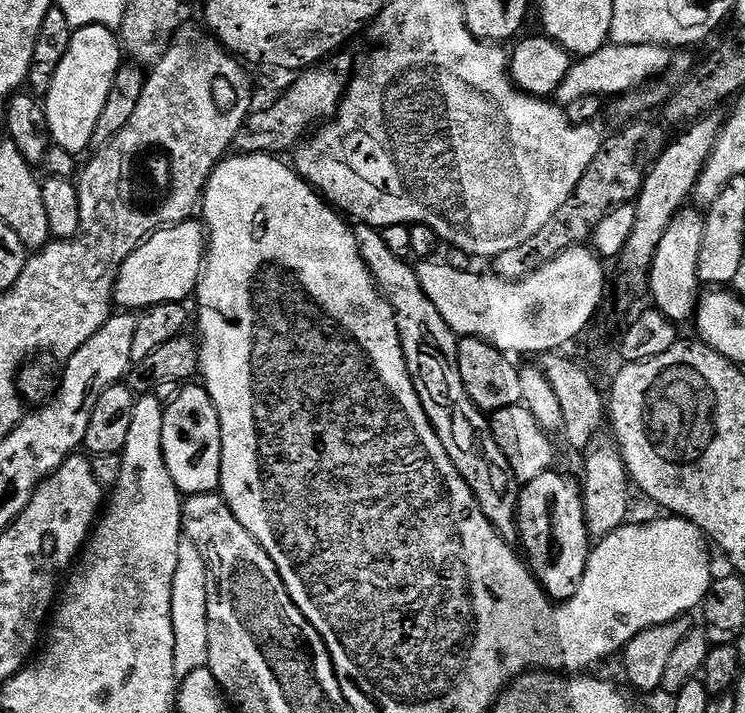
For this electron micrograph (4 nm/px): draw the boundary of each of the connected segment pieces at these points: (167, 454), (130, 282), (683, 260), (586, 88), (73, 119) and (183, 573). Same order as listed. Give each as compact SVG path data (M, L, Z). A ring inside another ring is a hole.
M192 382L181 388L184 389L164 408L162 450L166 466L170 470L170 478L174 478L181 493L188 496L215 493L220 487L222 462L222 430L218 410L207 388L199 383Z
M195 219L157 228L144 243L140 244L120 267L116 275L115 303L121 309L145 310L164 303L181 303L195 293L200 283L206 259L206 230Z
M699 207L681 208L666 228L648 272L647 291L652 292L655 311L662 313L677 326L683 326L687 320L689 323L696 315L698 293L702 288L698 274L698 254L704 241L704 217L705 213Z
M608 43L602 50L594 54L579 57L567 72L566 78L559 84L554 94L555 101L563 107L584 96L598 95L603 98L614 98L624 92L630 92L636 87L652 79L661 77L671 62L673 53L669 47L660 44L643 44L642 46L626 46L625 44Z
M95 24L73 31L70 50L66 50L66 58L62 58L62 66L58 66L58 74L54 74L54 82L43 101L51 143L55 147L73 154L89 151L94 126L98 126L102 106L106 106L110 86L121 63L122 45L113 29L100 28Z
M181 539L178 546L178 570L174 570L174 586L170 594L170 614L174 622L174 670L177 677L189 676L194 670L208 666L208 567L194 542Z

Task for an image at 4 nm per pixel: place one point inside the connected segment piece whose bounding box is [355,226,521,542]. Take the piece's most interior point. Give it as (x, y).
(430, 347)

